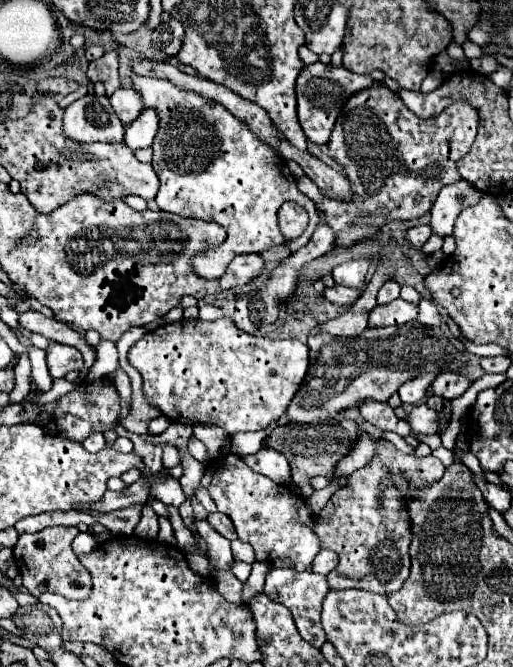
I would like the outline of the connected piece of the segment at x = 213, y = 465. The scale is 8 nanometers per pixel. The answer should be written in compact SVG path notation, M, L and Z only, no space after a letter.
M227 453L223 457L217 457L217 459L209 461L207 467L205 467L205 475L201 479L201 485L209 491L211 499L217 505L217 509L221 513L225 513L233 521L239 539L253 545L257 561L273 563L273 561L277 561L281 557L291 557L297 571L305 571L313 563L315 555L321 549L321 541L315 537L315 533L311 529L313 527L313 515L311 515L309 507L305 505L305 501L291 487L277 485L271 479L261 477L259 473L251 471L241 457L237 457L233 453Z

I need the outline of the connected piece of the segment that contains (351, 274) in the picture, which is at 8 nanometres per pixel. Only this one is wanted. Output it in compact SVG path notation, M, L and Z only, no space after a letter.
M363 259L349 261L349 263L343 263L343 265L335 267L333 279L335 279L335 283L341 283L341 285L345 285L345 287L361 289L361 287L365 287L367 269L369 269L369 263L363 261Z

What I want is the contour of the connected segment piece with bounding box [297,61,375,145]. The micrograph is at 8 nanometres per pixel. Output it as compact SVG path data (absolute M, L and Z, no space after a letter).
M319 61L313 65L307 65L297 77L297 115L299 115L299 123L301 123L307 139L317 145L325 145L329 141L335 119L337 119L341 107L345 105L345 101L359 89L371 87L373 83L375 81L371 77L351 73L343 67L323 65Z

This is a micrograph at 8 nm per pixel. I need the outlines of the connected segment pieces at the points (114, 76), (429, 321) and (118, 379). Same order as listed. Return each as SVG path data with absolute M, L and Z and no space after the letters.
M107 51L99 61L89 63L87 77L93 83L101 81L107 89L107 97L111 97L111 93L115 93L115 89L121 89L121 79L119 79L117 67L119 67L119 53Z
M423 299L421 303L419 303L419 321L423 323L423 325L429 325L429 327L435 327L435 325L441 325L441 315L439 315L439 309L431 303L431 301L427 301L427 299Z
M119 369L119 373L115 375L115 387L131 411L131 383L129 383L129 377L123 373L123 369Z

